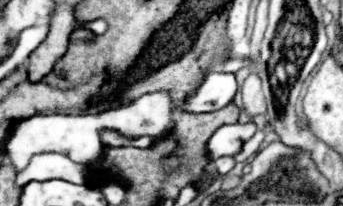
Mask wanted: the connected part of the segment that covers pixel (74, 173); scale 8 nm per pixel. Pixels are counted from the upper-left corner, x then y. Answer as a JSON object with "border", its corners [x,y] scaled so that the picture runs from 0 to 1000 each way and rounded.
{"border":[[[128,738],[105,748],[87,796],[52,845],[47,893],[76,903],[82,883],[134,883],[134,874],[192,874],[210,893],[245,893],[251,883],[257,816],[245,796],[210,786],[187,748],[163,738]]]}

